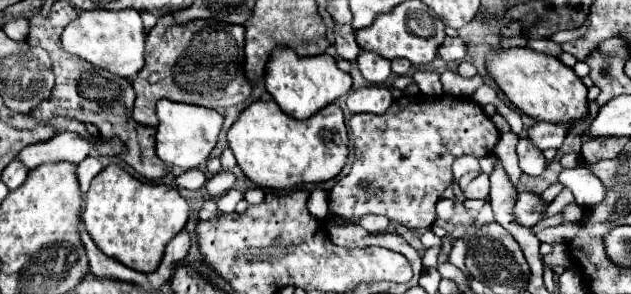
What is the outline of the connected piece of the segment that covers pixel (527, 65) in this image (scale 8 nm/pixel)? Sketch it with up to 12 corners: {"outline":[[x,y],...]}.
{"outline":[[492,49],[486,71],[536,121],[588,113],[586,85],[558,57]]}

